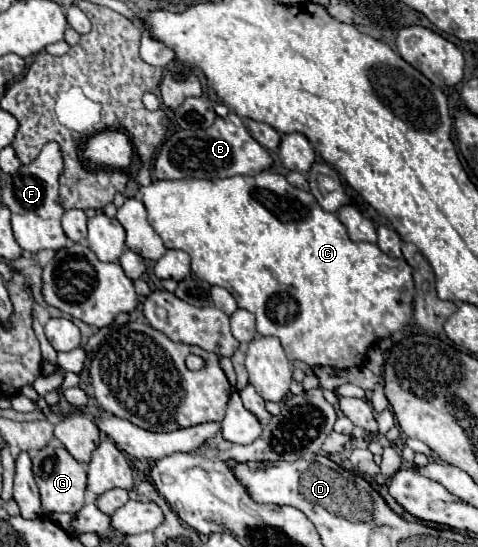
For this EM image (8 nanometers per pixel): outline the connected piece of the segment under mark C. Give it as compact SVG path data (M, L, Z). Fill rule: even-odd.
M261 170L255 176L229 176L229 178L215 178L215 180L203 180L203 178L181 178L181 180L155 180L149 186L141 186L141 200L147 208L149 224L153 230L161 236L163 244L167 248L183 250L191 256L191 270L197 274L197 278L209 282L211 286L225 288L237 302L239 308L249 310L257 318L257 332L261 336L277 336L281 340L281 346L289 360L301 360L309 366L331 366L335 370L345 370L351 366L361 366L365 360L365 352L369 346L381 342L383 338L389 338L393 332L401 330L409 318L411 318L411 304L415 288L411 286L411 268L403 258L389 258L379 250L377 244L369 242L353 242L347 234L347 228L343 222L331 214L321 210L321 206L315 202L315 198L309 192L303 192L295 186L291 186L283 174L277 174L273 170Z

